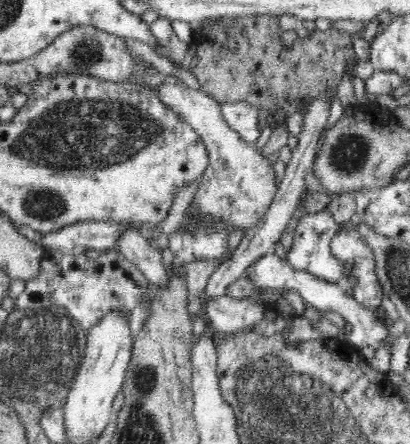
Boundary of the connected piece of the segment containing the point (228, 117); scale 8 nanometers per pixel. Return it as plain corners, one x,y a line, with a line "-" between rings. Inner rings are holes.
229,101
219,105
225,122
233,128
246,143
256,143
262,128
259,127
257,107
251,103
241,101

